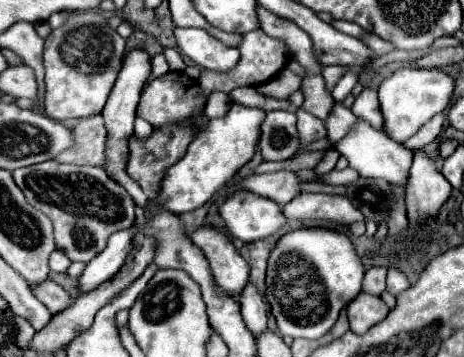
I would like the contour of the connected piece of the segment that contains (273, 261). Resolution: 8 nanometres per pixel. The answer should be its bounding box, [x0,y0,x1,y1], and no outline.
[265,227,365,339]

